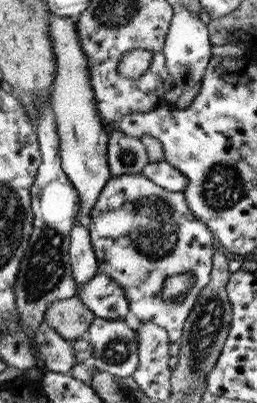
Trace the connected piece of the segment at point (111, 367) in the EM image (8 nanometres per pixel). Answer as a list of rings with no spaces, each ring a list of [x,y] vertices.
[[[94,318],[86,335],[96,359],[95,367],[117,376],[132,376],[139,364],[137,332],[125,321]]]

